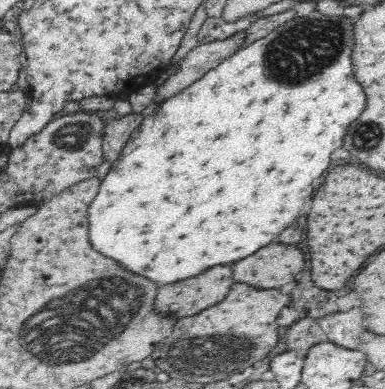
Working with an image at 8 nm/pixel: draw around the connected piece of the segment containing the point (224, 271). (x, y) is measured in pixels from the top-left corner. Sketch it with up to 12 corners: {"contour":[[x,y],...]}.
{"contour":[[229,265],[163,285],[158,313],[186,318],[225,299]]}

